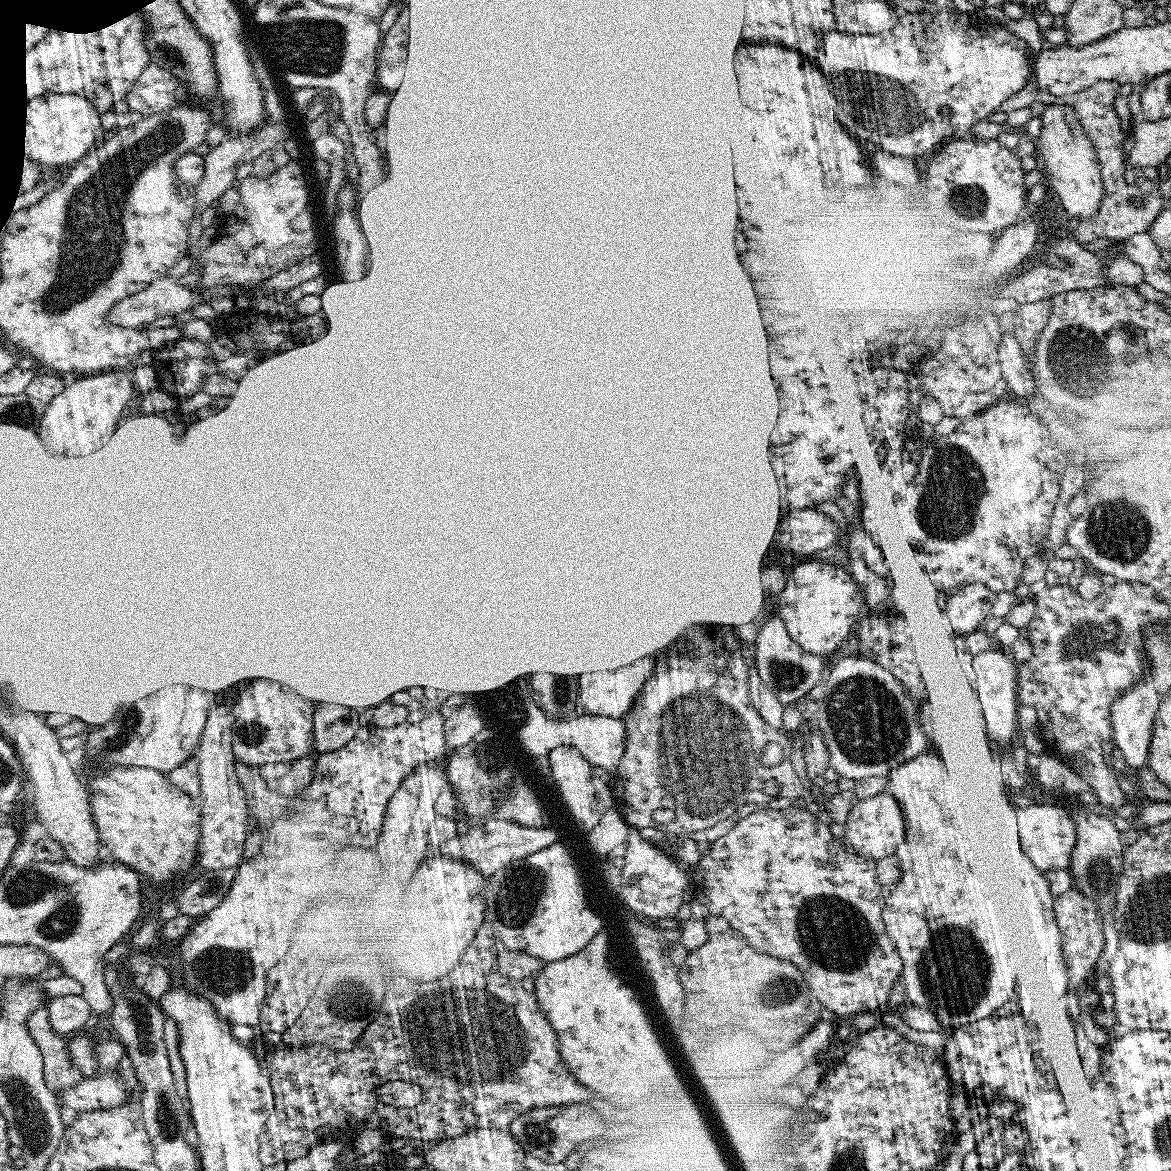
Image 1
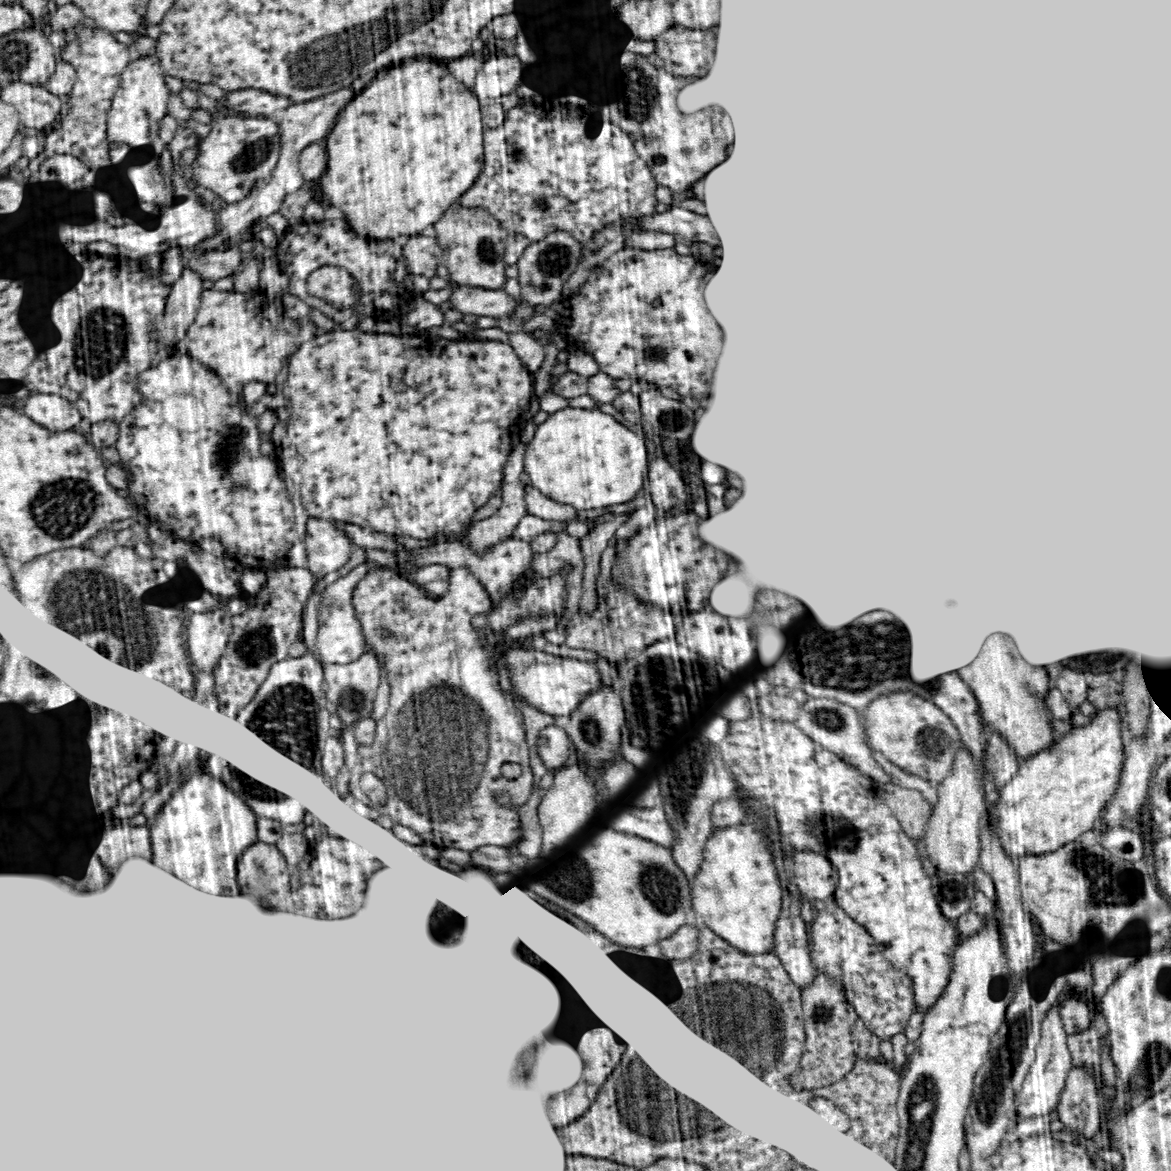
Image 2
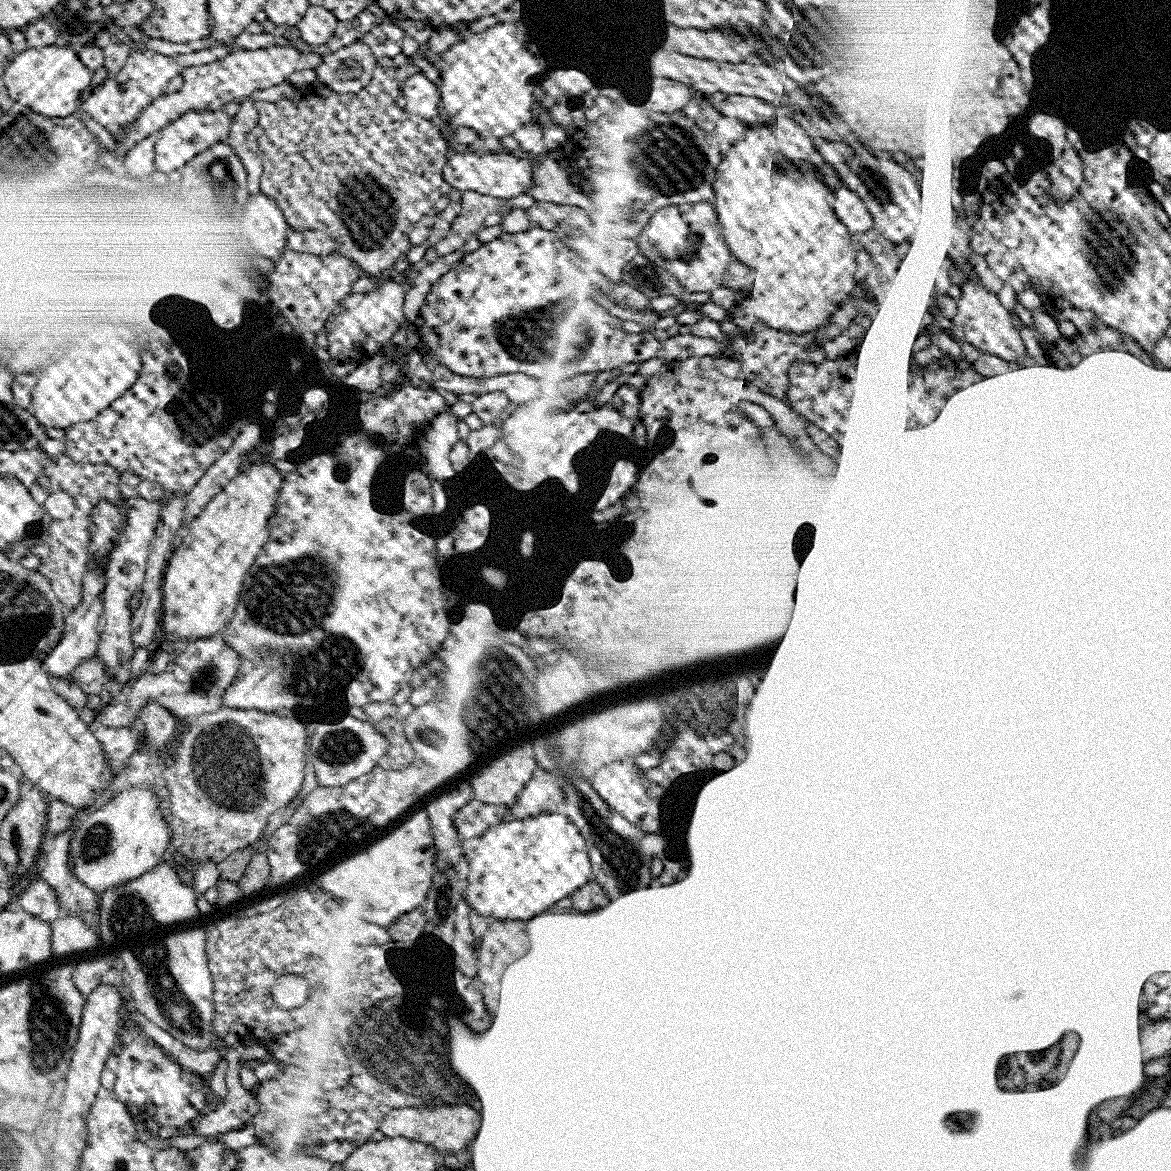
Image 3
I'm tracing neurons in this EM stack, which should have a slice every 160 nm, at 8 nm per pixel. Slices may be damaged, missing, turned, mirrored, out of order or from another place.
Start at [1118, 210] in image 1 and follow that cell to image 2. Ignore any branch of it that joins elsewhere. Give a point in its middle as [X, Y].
[99, 58]

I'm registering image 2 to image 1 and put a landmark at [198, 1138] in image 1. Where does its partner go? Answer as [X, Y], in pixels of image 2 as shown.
[956, 1142]

